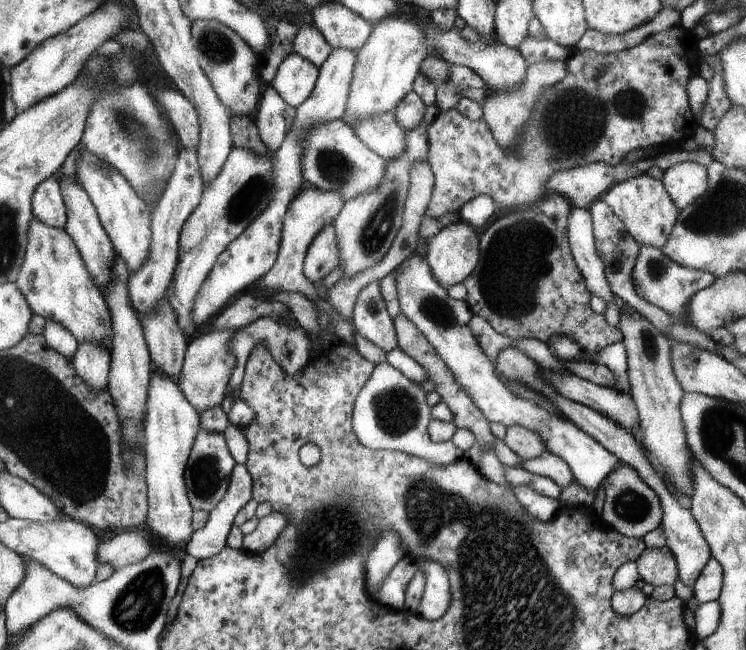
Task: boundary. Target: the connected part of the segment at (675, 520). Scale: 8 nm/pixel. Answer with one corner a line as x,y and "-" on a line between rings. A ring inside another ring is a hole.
505,348
505,350
501,350
501,352
497,354
497,370
503,374
503,378
513,380
513,382
519,382
519,384
525,384
525,386
537,390
539,394
547,396
547,398
563,412
563,416
565,416
569,422
573,422
579,430
583,430
583,432
589,434
593,440
597,440
599,444
603,444
609,452
613,452
613,454
621,460
621,464
631,466
631,468
637,472
637,476
643,480
643,484
649,486
649,488
655,492
655,496
657,496
657,500
659,500
659,506
661,506
661,510
663,510
661,528
663,528
663,534
665,534
665,548
671,552
671,556
673,556
675,562
677,562
679,582
683,582
685,586
693,586
695,580
697,580
697,576
699,576
699,572
705,568
705,564
707,564
709,558
711,558
711,548
709,548
707,540
703,538
701,528
699,528
699,524
695,522
691,510
679,506
679,500
675,500
675,494
673,494
673,490
669,488
669,484
665,482
665,478
657,472
657,468
655,468
655,466
649,462
649,458
645,456
645,450
643,450
643,446
639,444
637,436
635,436
631,430
627,430
623,424
617,424
613,418
605,416
603,412
597,412
597,410
589,408
589,406
583,406
583,404
577,404
577,402
571,402
571,400
559,396
551,386
547,386
543,380
537,378
537,364
535,364
533,360
529,360
527,356
523,356
521,352
517,352
515,348

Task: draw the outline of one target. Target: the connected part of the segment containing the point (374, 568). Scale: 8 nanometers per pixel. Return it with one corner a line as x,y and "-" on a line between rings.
385,532
375,544
377,546
371,548
367,564
365,564
365,590
373,600
377,600
377,594
379,594
381,584
387,578
389,570
405,554
395,532

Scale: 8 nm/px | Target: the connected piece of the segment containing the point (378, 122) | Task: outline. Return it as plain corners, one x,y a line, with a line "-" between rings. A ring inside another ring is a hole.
383,112
359,122
355,134
371,152
383,156
385,162
397,160
407,152
407,130
399,126
393,112

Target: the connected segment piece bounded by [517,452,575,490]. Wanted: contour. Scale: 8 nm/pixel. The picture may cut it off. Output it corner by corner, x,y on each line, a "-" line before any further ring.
543,452
541,456
537,456
533,460
525,460
525,462
519,460
517,466
523,468
525,472
533,474
533,476
551,478
561,490
575,482
575,476
573,476
569,464
561,456
557,456
553,452

